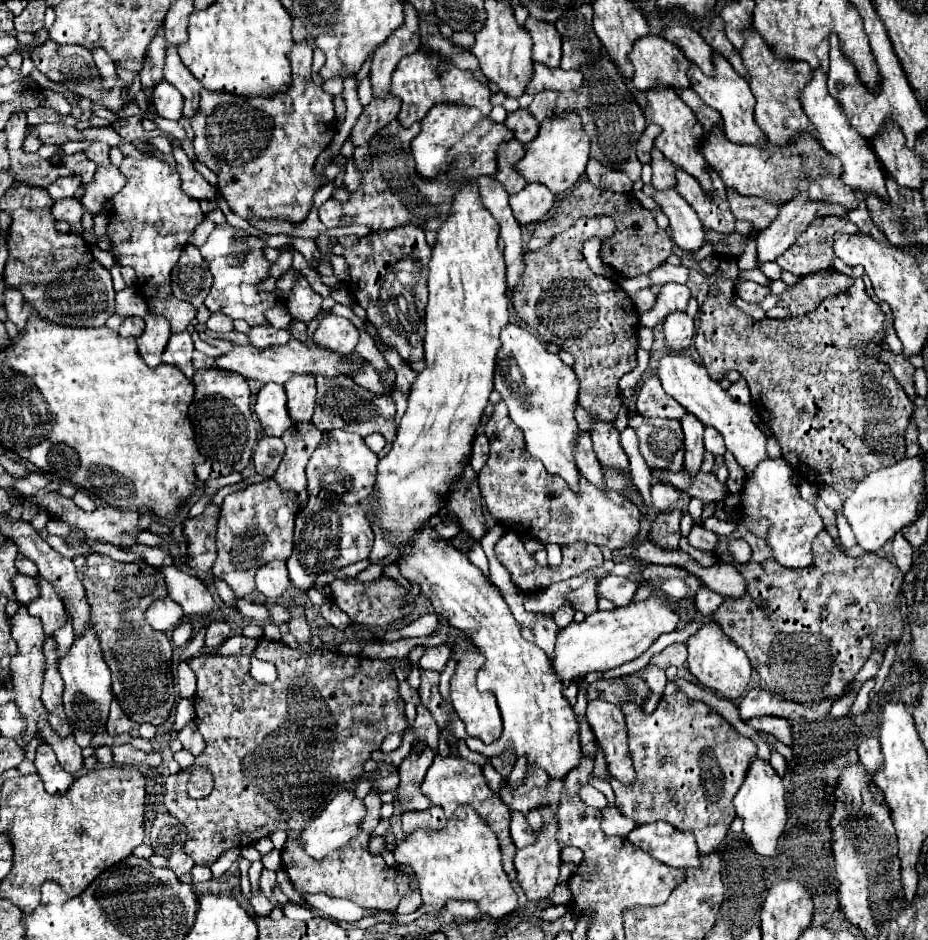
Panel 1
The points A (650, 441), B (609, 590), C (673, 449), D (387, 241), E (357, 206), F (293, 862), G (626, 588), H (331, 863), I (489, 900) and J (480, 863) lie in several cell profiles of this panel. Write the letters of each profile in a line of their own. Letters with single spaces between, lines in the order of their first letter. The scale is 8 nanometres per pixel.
A C
B G
D
E
F H
I J

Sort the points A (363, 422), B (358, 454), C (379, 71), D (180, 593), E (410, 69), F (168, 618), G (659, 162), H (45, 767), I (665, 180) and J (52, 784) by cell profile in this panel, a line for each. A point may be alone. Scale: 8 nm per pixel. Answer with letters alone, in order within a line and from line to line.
A
B
C
D
E
F
G I
H J

